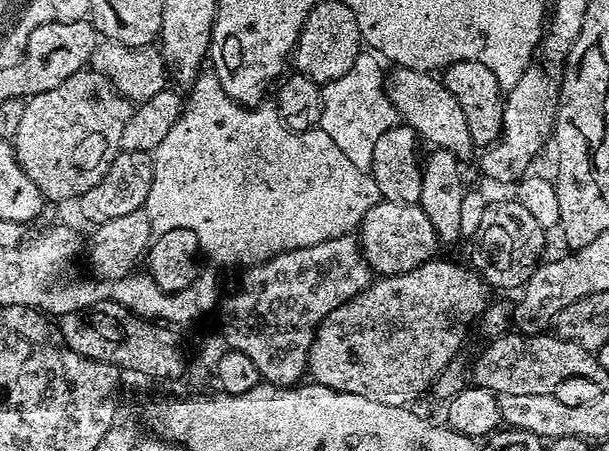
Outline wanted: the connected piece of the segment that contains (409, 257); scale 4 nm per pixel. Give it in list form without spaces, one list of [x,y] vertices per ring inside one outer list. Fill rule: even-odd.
[[[379,199],[368,214],[364,214],[360,225],[360,243],[364,258],[370,264],[371,273],[379,277],[399,276],[416,270],[440,248],[438,235],[432,230],[432,222],[418,204],[397,204]]]

